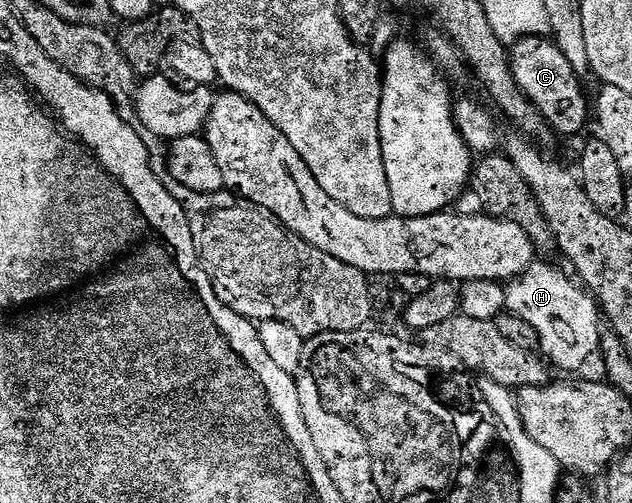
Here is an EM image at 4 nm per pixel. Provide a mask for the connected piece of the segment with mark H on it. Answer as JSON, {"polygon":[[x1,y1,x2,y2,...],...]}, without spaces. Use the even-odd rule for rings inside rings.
{"polygon":[[534,263,521,277,515,277,505,285,505,308,510,313,525,319,530,330,541,340,540,352,558,370,581,369,589,361,589,356,598,352,603,336,603,317,599,312,599,306,592,296,568,272,560,273,553,265,540,265]]}

